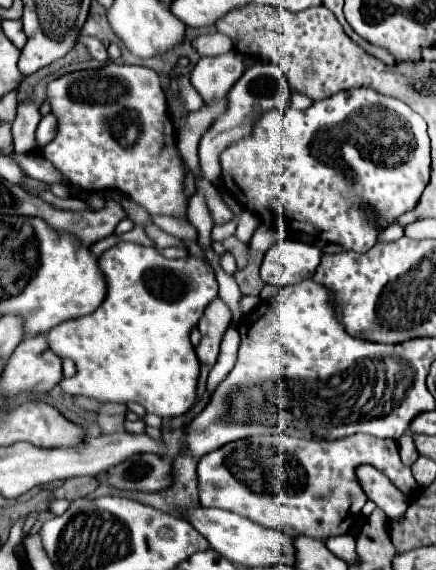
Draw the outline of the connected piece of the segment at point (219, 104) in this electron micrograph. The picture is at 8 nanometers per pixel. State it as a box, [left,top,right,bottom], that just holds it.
[176,97,226,177]

